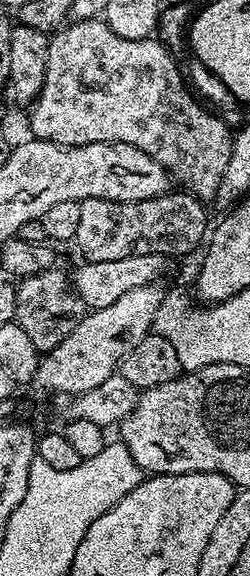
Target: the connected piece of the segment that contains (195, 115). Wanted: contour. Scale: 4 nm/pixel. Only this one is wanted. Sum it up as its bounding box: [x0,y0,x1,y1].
[29,19,234,202]

